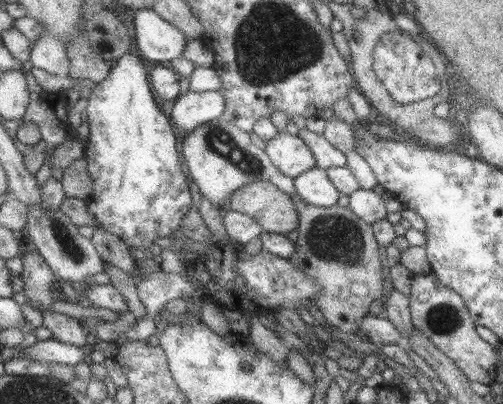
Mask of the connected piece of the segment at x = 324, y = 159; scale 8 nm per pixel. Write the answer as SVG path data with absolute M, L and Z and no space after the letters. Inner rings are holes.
M304 128L298 130L297 136L303 140L303 144L315 157L315 167L325 169L333 166L346 166L346 156L329 144L323 135Z

